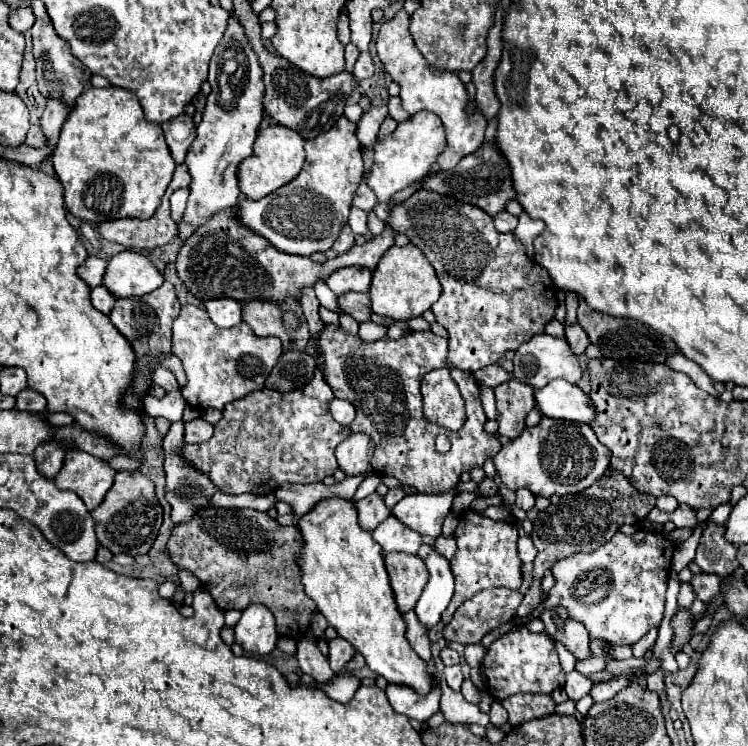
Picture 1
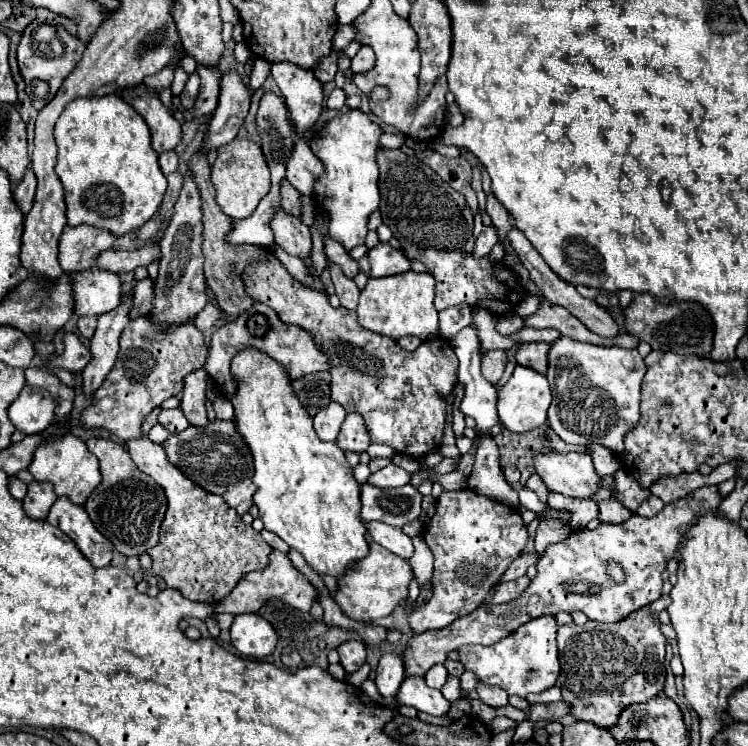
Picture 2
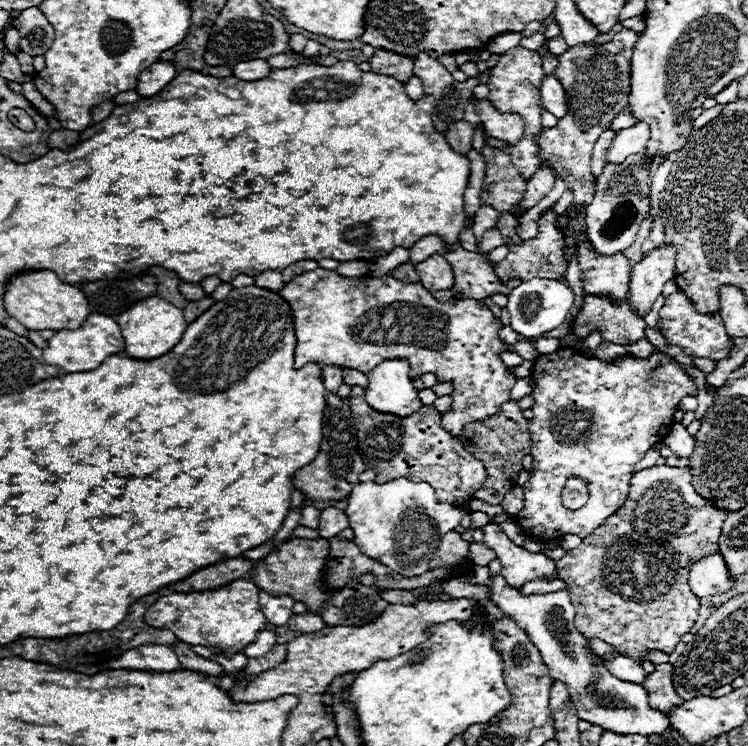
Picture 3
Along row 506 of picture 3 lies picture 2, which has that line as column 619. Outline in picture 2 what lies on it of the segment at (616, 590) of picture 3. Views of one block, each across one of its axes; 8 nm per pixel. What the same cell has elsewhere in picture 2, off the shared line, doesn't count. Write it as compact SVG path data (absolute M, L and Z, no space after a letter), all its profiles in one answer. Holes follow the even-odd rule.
M656 602L646 604L646 608L640 608L638 612L632 612L626 616L626 620L620 620L618 624L602 624L588 620L584 626L576 626L574 622L564 624L558 628L558 652L560 652L560 676L558 686L562 690L562 700L570 704L570 714L576 720L588 720L602 728L612 728L618 722L618 716L622 708L634 704L634 702L646 702L664 688L666 680L666 668L664 668L664 650L666 650L666 638L660 632L660 620L658 614L666 606L658 606Z

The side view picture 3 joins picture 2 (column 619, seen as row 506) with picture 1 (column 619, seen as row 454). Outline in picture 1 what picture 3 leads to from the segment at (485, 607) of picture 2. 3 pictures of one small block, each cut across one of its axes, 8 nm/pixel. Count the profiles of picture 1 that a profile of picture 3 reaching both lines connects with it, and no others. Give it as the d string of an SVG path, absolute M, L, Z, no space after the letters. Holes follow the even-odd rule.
M636 530L632 536L616 532L612 540L606 542L602 548L590 554L576 554L576 556L564 558L552 566L556 584L546 594L544 608L548 608L548 604L566 608L572 620L580 620L586 626L586 630L590 632L590 638L600 638L600 640L606 640L608 644L632 646L650 628L660 626L660 620L664 616L664 596L668 586L668 570L670 570L672 554L674 554L674 542L666 540L660 532Z

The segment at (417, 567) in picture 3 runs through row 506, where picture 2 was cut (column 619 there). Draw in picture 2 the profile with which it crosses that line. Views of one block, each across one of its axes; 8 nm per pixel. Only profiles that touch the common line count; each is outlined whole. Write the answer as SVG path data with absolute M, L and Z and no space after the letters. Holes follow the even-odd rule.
M560 336L548 354L548 382L554 396L548 424L568 444L602 444L614 454L624 452L624 436L640 420L640 384L646 366L638 350L596 346Z

